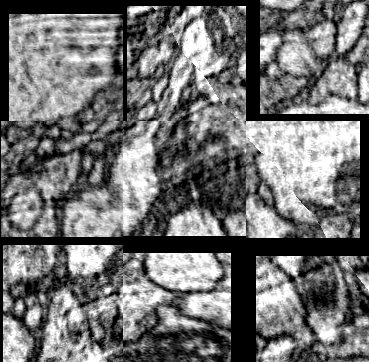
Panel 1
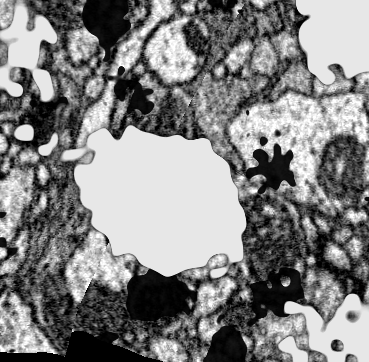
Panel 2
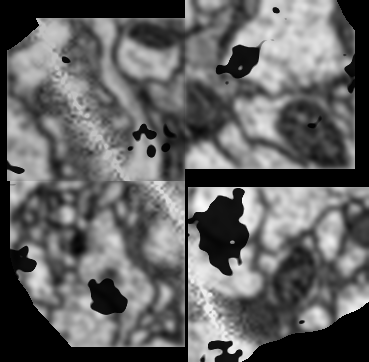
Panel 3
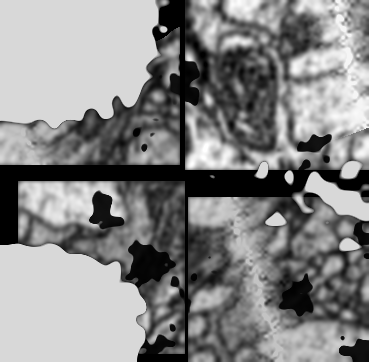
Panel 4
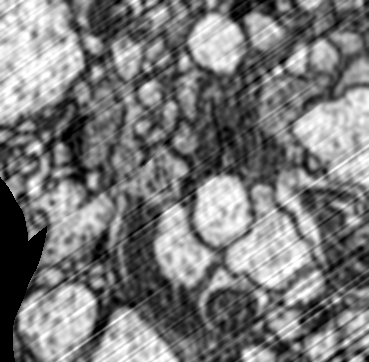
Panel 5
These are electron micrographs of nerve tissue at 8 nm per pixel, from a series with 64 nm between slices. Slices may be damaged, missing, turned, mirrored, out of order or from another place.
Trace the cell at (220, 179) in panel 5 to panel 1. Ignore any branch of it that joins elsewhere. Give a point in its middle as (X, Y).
(182, 264)

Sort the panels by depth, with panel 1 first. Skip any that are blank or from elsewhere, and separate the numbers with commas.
1, 3, 2, 4, 5

